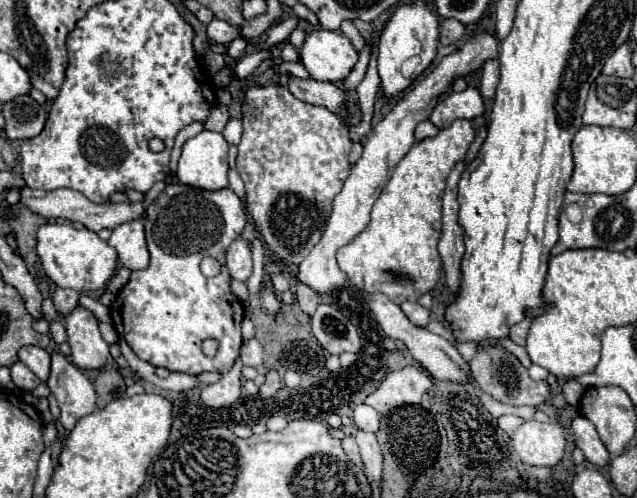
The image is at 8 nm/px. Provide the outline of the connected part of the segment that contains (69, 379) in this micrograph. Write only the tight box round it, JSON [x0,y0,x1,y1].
[46,355,96,431]

